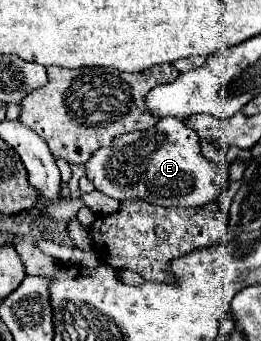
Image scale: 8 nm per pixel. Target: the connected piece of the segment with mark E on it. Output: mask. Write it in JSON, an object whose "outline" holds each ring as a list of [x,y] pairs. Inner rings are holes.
{"outline":[[[161,118],[151,130],[145,132],[129,132],[113,140],[111,146],[101,148],[95,156],[85,164],[87,178],[93,182],[97,190],[103,194],[123,202],[127,198],[139,198],[149,204],[165,206],[165,208],[201,208],[213,200],[227,188],[225,172],[211,160],[201,154],[199,136],[179,118]]]}

